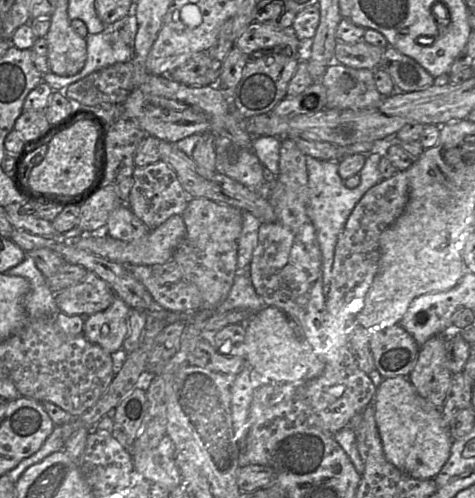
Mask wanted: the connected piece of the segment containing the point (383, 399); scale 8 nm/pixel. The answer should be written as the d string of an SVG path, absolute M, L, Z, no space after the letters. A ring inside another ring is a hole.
M408 377L383 378L372 398L374 417L386 459L416 479L434 478L450 455L453 439L441 407L421 397Z

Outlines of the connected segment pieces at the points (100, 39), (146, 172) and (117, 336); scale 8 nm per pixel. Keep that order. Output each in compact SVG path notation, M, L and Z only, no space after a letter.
M120 21L113 25L106 25L106 29L99 34L89 34L87 42L87 58L79 74L79 80L88 75L109 67L115 63L131 62L134 50L119 37Z
M158 161L146 167L136 167L134 170L134 184L126 204L149 231L157 229L172 216L183 215L189 202L177 174L167 165Z
M116 297L106 310L85 318L85 338L111 355L119 352L128 334L130 312L127 304Z

